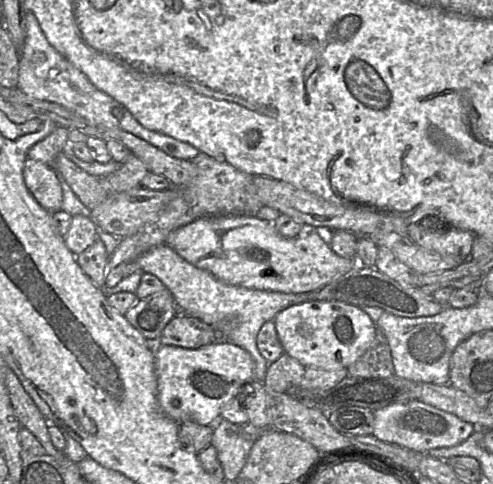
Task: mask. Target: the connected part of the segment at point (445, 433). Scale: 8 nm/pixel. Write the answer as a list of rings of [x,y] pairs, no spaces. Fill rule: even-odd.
[[[418,400],[386,406],[373,411],[373,415],[372,435],[381,441],[394,443],[418,452],[458,445],[469,438],[477,428],[474,424],[465,422],[454,414]]]

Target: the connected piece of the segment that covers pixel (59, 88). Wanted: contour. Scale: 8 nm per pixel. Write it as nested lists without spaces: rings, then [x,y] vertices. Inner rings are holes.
[[[27,11],[25,16],[25,28],[26,37],[19,50],[17,89],[33,99],[59,104],[84,118],[92,125],[117,127],[134,134],[174,158],[191,160],[200,153],[191,144],[143,127],[122,104],[95,87],[80,69],[49,44],[37,18],[30,11]],[[35,53],[43,53],[45,55],[43,63],[34,63],[32,61],[32,56]]]

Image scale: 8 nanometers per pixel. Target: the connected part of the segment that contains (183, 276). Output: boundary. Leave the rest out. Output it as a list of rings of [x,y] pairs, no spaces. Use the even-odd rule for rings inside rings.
[[[163,244],[150,249],[136,261],[144,273],[155,275],[168,288],[177,304],[178,311],[199,318],[208,325],[216,326],[228,316],[236,316],[240,325],[229,333],[228,342],[246,350],[253,361],[253,380],[263,382],[268,362],[257,349],[256,338],[262,325],[272,321],[285,308],[307,301],[307,292],[282,293],[248,289],[229,285],[217,279],[209,271],[190,264],[169,246]]]

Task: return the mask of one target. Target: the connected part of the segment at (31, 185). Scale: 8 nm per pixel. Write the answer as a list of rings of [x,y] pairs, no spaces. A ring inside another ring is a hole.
[[[27,158],[23,168],[23,180],[31,195],[44,209],[50,213],[61,210],[63,192],[55,169]]]

